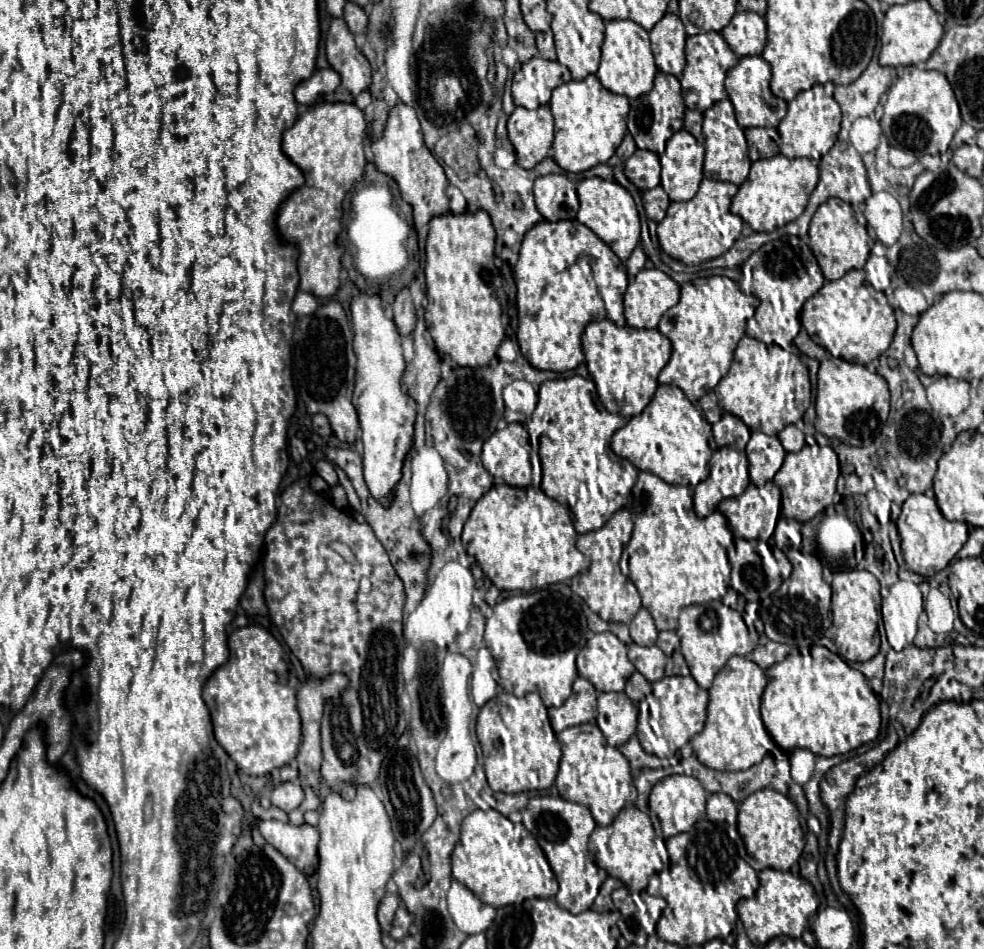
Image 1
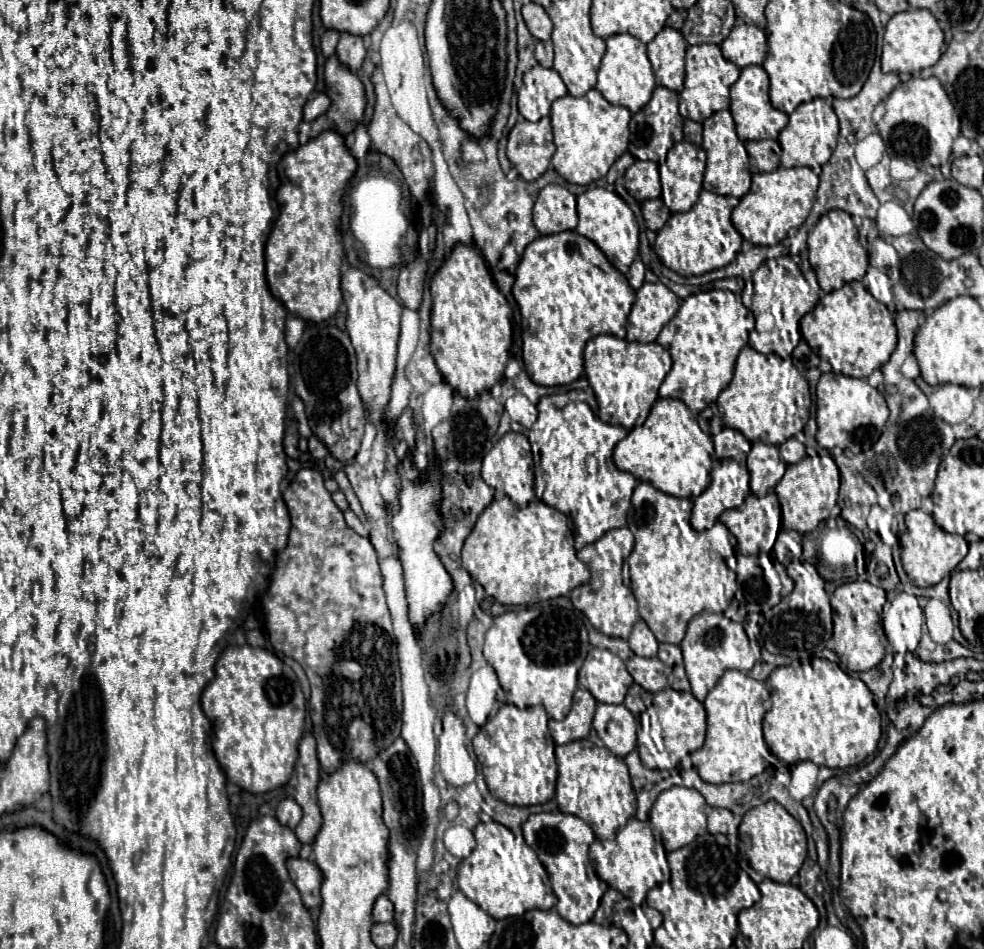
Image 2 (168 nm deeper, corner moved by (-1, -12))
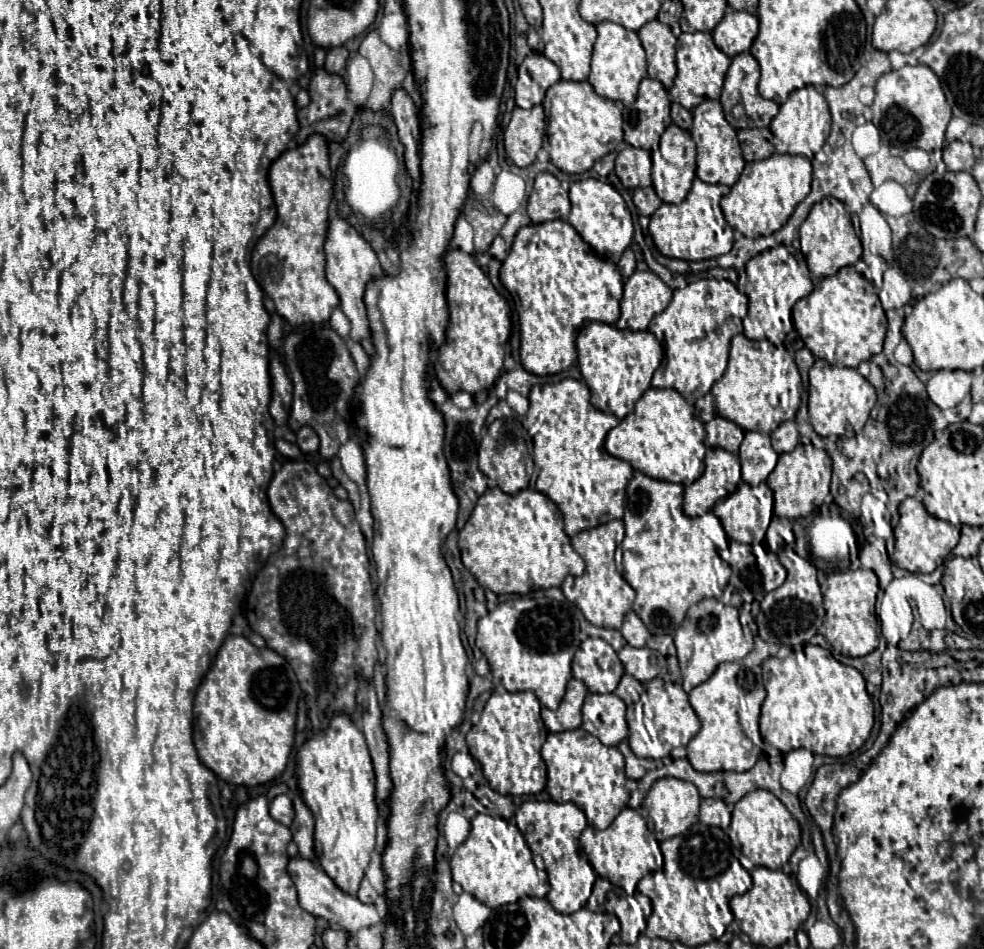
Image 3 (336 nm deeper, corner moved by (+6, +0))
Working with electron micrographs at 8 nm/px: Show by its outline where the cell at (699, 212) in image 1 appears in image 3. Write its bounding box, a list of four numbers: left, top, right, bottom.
[649,179,733,261]

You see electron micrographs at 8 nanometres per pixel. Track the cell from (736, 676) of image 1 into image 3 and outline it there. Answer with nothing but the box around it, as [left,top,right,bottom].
[687,663,765,773]

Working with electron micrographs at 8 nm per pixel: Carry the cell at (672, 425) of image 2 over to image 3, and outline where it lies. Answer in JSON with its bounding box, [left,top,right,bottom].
[605,387,705,485]

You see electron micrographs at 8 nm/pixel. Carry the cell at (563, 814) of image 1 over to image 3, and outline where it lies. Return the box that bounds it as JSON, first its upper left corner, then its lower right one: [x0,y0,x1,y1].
[515,801,597,915]

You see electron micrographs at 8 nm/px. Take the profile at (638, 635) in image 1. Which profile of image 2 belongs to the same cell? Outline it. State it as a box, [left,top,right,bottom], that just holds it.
[628,619,658,657]

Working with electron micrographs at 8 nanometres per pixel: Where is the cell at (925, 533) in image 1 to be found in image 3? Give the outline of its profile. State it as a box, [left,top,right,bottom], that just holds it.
[893,497,961,573]

